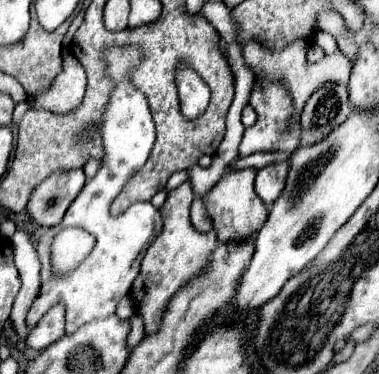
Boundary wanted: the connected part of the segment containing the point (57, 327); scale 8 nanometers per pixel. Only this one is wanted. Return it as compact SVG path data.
M56 304L52 306L42 318L40 322L28 332L28 338L26 338L26 344L30 348L34 348L36 352L44 350L46 346L50 346L52 342L60 340L64 336L64 306L62 304Z

